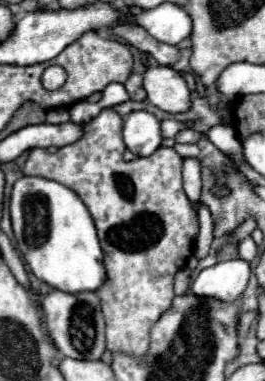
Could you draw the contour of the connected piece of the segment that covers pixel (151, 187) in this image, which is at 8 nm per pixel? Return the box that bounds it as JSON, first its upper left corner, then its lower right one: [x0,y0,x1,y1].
[23,109,199,359]

